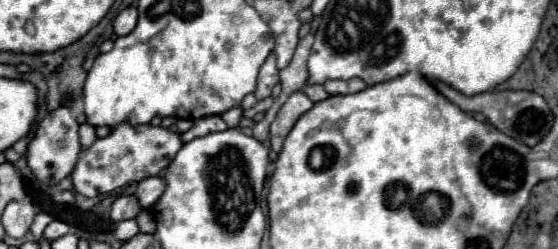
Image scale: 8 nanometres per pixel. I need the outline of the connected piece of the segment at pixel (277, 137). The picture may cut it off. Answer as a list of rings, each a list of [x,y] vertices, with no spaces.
[[[297,91],[297,93],[293,93],[293,95],[287,99],[287,103],[279,109],[275,121],[271,123],[271,149],[273,149],[273,151],[277,151],[277,153],[281,151],[283,141],[285,141],[287,133],[291,131],[291,127],[295,125],[295,121],[297,121],[303,113],[307,113],[313,105],[315,105],[315,103],[313,103],[303,91]]]

